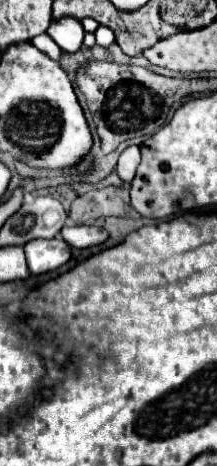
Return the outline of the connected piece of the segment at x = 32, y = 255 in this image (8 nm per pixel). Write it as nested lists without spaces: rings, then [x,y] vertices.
[[[63,238],[31,240],[29,244],[25,244],[25,256],[31,274],[39,276],[67,264],[71,258],[71,248]]]

